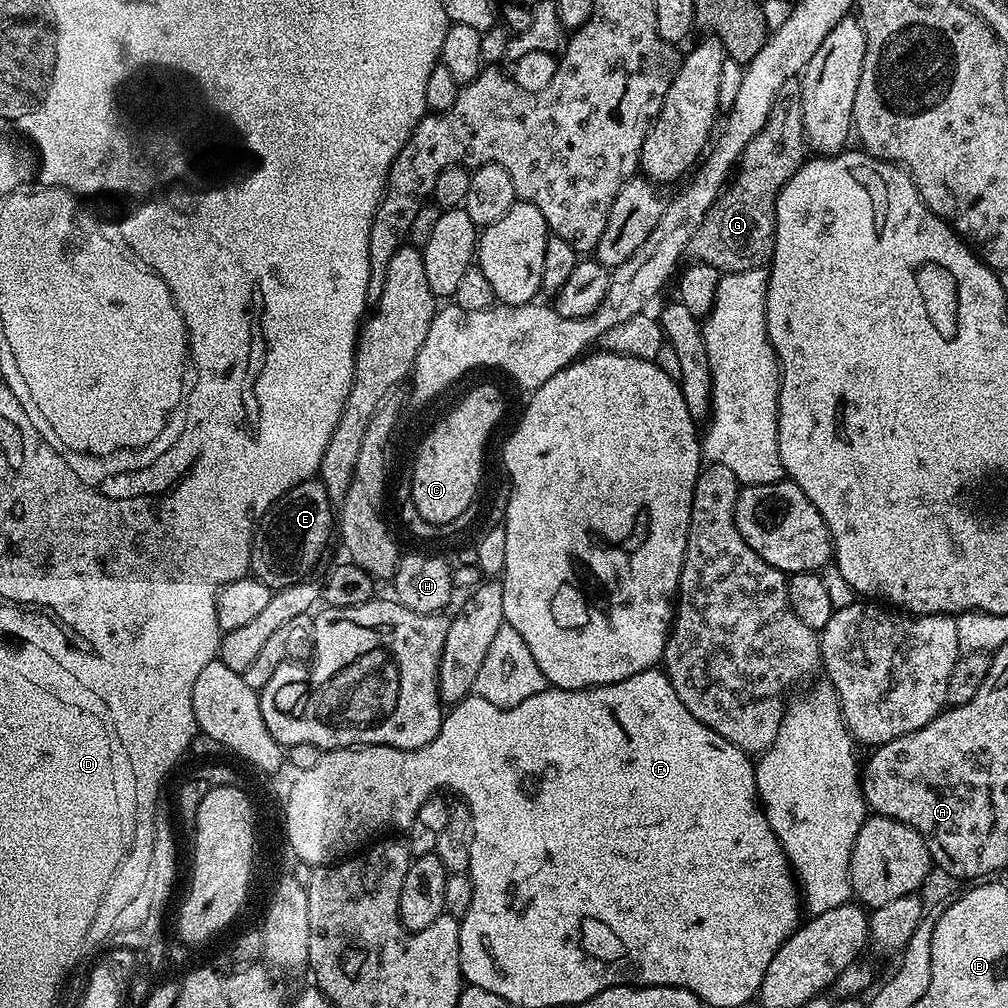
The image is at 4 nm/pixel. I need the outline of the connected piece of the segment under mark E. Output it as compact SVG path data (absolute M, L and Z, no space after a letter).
M319 479L304 480L272 503L260 517L252 536L251 575L267 588L289 588L313 575L312 567L319 562L331 536L333 539L334 502Z

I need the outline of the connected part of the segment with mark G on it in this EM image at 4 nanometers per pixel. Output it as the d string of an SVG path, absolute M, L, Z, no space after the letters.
M795 78L788 80L778 91L765 125L740 156L730 180L733 188L728 186L721 191L705 220L693 234L687 255L692 255L693 261L714 266L721 274L765 267L772 259L776 241L778 194L804 164L808 151L800 105L800 82Z

